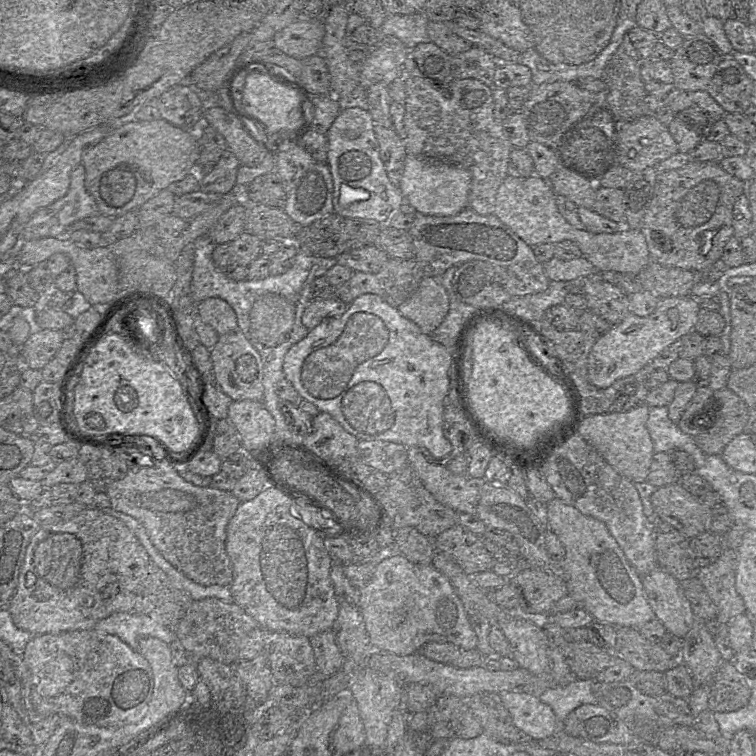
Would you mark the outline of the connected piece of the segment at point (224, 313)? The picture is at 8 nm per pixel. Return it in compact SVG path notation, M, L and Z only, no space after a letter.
M211 297L199 302L195 313L219 335L239 331L235 311L221 298Z

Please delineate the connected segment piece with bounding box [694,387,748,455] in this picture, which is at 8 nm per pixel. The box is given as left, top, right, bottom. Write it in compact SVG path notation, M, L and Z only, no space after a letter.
M727 387L715 391L713 396L714 424L695 436L694 441L705 454L721 455L727 444L743 433L748 421L748 408Z

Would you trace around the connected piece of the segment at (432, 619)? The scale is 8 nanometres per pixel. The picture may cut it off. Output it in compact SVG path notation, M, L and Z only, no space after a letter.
M395 554L375 566L370 582L359 591L358 607L374 651L408 656L427 642L449 642L464 650L477 646L462 601L450 581L432 564L415 564Z

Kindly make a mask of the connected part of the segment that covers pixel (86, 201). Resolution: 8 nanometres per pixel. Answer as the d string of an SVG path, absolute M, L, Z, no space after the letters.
M79 164L70 175L70 186L65 196L47 207L39 209L23 226L20 243L46 237L62 237L70 232L70 226L81 219L99 214L94 197L85 188L85 168Z

